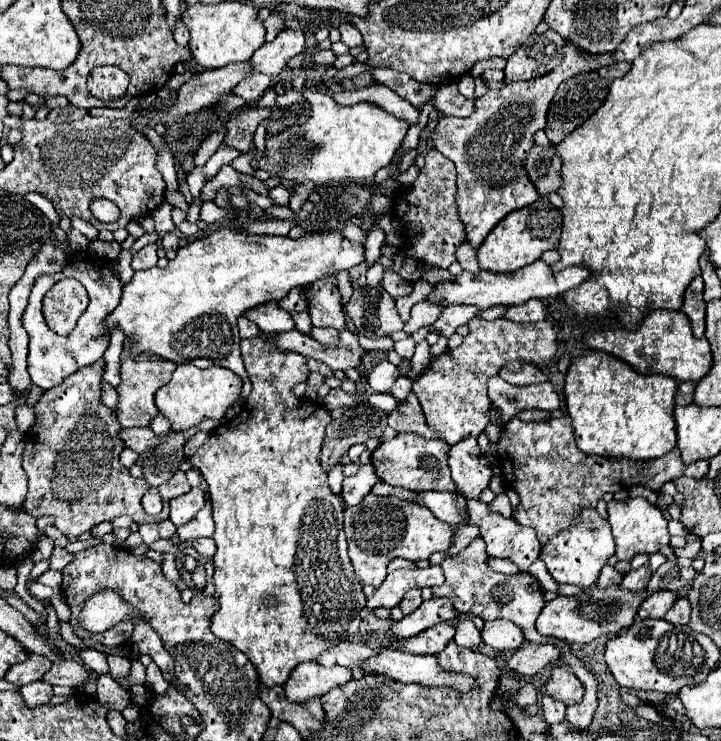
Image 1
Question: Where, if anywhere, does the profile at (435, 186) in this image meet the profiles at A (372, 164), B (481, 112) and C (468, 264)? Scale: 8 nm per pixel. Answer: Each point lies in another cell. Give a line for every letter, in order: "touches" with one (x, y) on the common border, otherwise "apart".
A: apart
B: touches (456, 188)
C: touches (456, 250)

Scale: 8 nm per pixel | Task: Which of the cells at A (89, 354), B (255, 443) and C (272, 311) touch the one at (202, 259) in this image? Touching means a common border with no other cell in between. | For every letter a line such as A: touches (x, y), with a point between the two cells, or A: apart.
A: touches (114, 309)
B: touches (245, 370)
C: touches (259, 304)

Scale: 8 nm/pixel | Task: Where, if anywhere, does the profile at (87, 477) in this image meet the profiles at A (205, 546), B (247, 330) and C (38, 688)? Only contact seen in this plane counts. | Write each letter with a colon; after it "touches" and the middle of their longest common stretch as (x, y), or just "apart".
A: apart
B: apart
C: apart

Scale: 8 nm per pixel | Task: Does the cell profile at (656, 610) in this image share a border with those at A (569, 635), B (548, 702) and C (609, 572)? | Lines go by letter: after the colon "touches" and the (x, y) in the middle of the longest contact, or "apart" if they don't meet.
A: touches (640, 605)
B: apart
C: apart

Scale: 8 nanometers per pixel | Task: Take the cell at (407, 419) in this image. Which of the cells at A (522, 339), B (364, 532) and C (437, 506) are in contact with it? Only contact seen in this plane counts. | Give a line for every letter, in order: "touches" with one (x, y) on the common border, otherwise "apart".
A: touches (424, 415)
B: apart
C: apart

